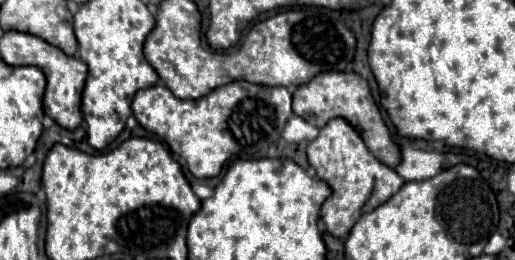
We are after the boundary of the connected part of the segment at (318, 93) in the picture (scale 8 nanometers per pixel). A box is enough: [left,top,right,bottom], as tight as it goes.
[293,72,401,168]

